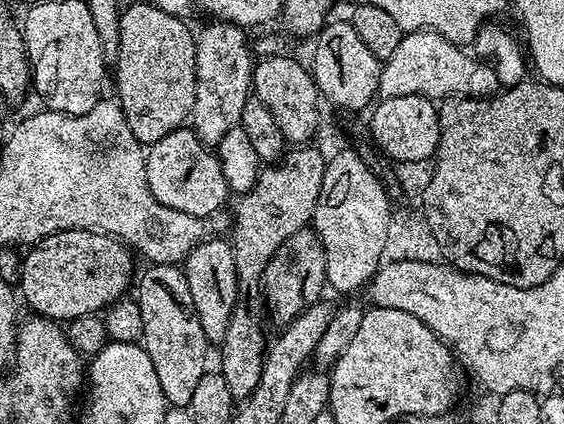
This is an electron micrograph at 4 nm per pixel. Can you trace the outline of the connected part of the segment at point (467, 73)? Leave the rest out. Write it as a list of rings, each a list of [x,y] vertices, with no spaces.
[[[409,31],[398,41],[398,49],[383,60],[380,68],[380,99],[421,95],[433,101],[449,97],[471,97],[483,99],[501,90],[499,77],[487,61],[481,61],[475,54],[467,55],[459,43],[452,43],[433,31]]]

